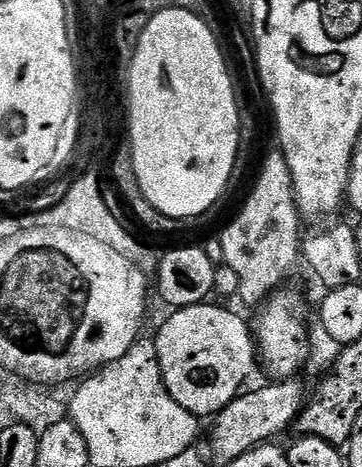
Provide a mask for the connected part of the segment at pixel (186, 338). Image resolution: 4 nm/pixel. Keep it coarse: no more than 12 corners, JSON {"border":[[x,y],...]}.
{"border":[[182,306],[155,335],[169,394],[216,416],[255,366],[251,326]]}

